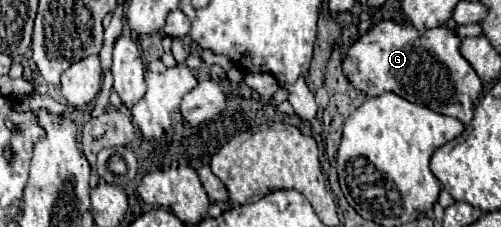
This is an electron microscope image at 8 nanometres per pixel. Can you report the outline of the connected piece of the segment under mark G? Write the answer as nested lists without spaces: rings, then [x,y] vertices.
[[[381,20],[347,48],[347,56],[343,58],[343,74],[349,84],[365,96],[393,92],[413,104],[453,116],[465,126],[471,122],[475,104],[483,92],[481,78],[461,54],[461,38],[455,28],[449,26],[419,32],[409,22],[399,24],[395,20]]]

